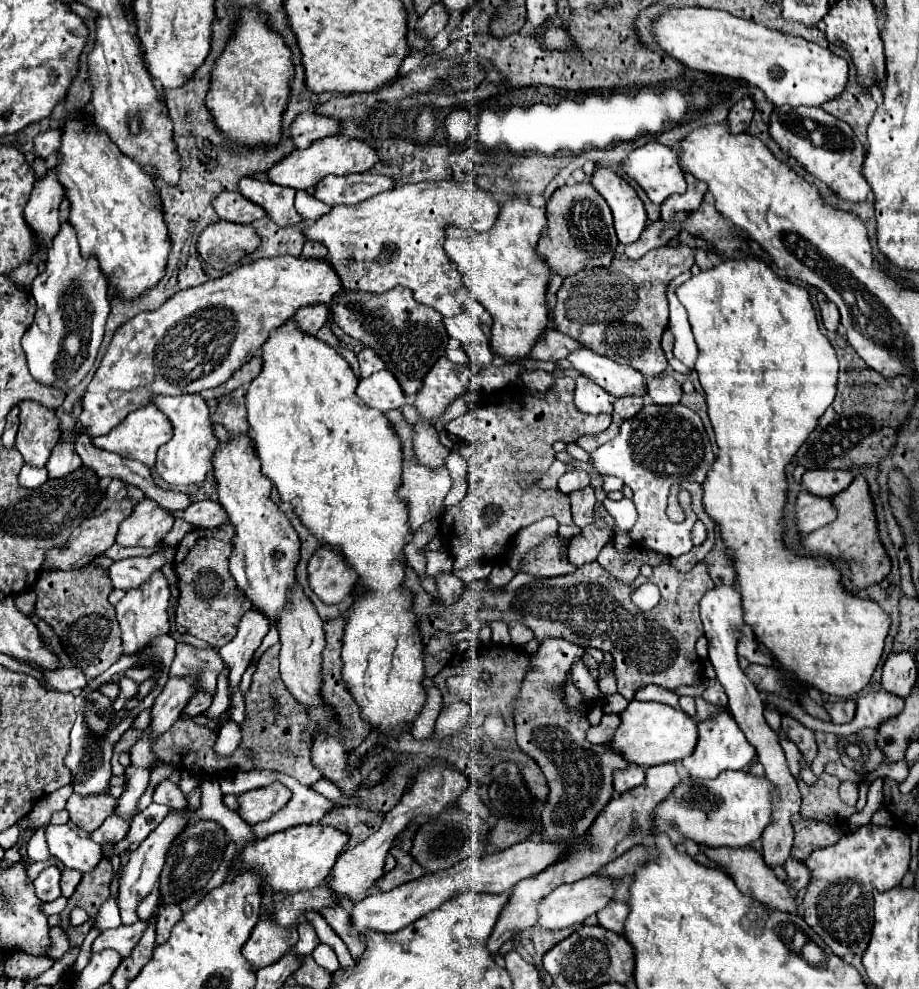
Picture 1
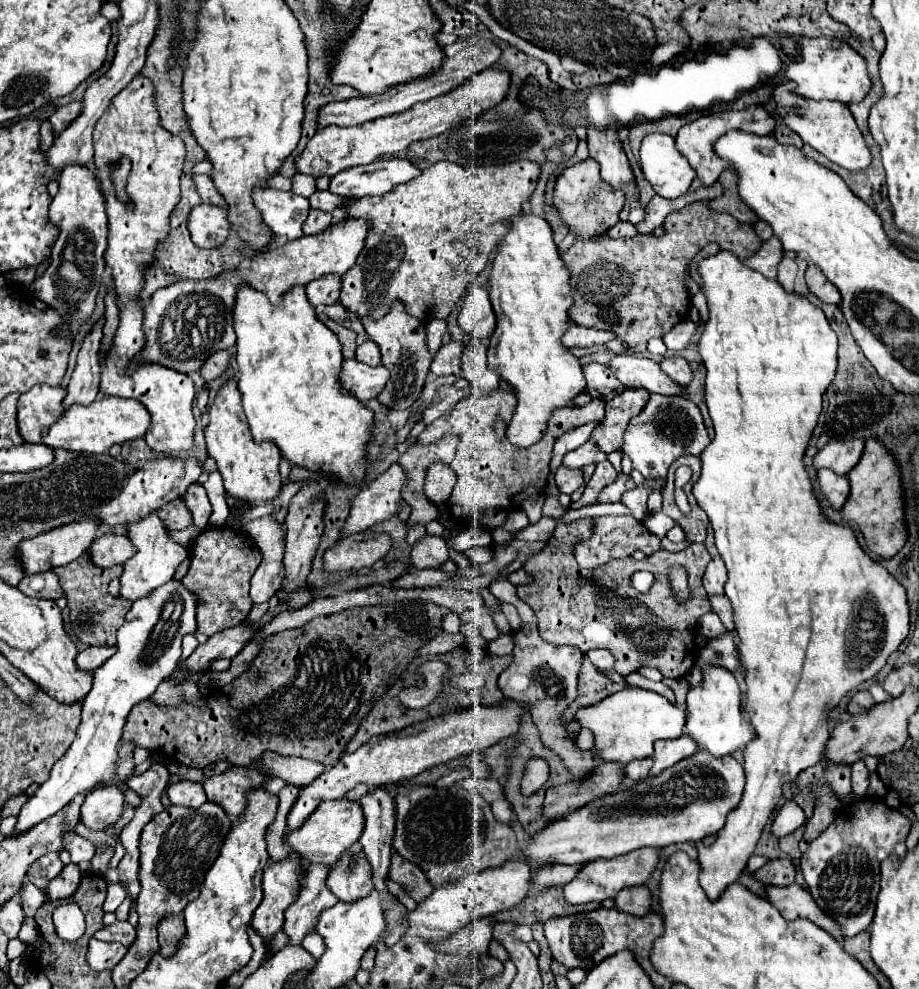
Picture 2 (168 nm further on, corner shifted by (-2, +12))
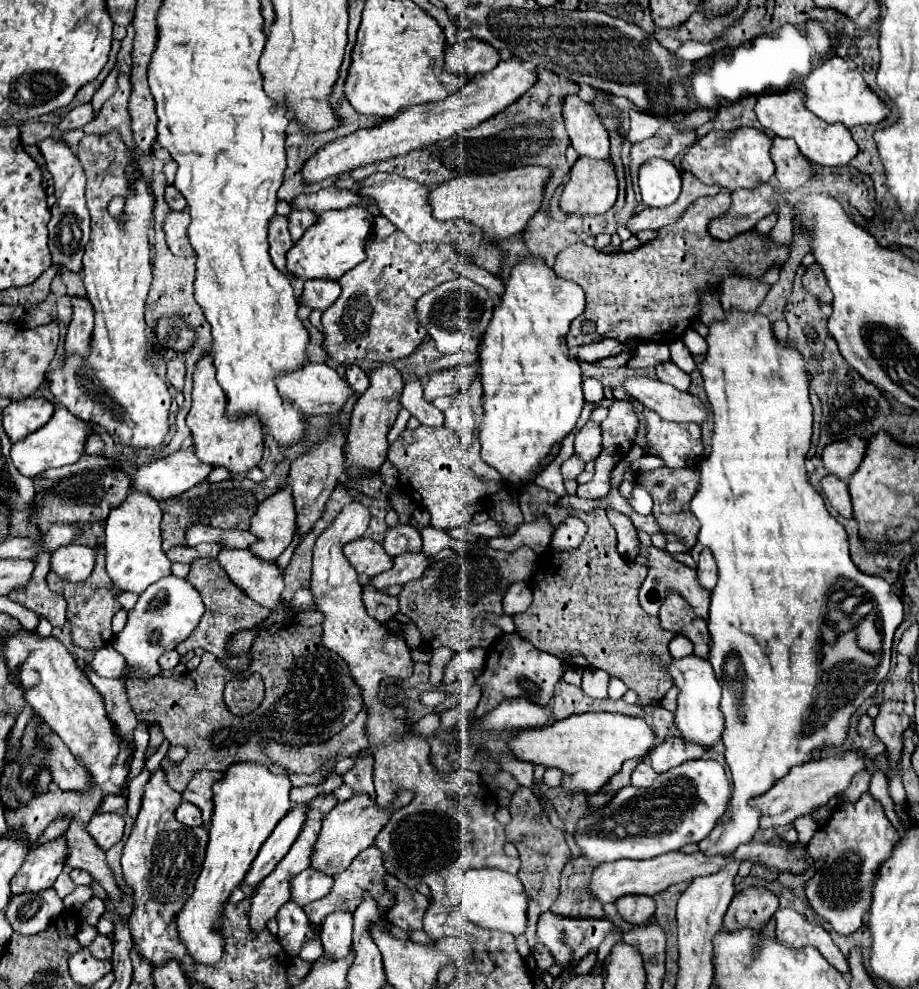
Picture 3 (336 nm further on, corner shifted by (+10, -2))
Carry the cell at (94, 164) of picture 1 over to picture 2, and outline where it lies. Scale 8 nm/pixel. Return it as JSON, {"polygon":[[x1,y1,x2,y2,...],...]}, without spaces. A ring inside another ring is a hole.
{"polygon":[[120,161,120,165,112,165,112,183,116,185,116,193,120,193,120,201,128,201,128,193,124,193,124,181,128,179,130,165,128,161]]}

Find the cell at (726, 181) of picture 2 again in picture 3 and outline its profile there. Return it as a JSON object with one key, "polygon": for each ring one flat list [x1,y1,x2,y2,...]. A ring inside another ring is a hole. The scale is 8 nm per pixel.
{"polygon":[[768,183,758,189,734,191,730,211,726,217,710,223,710,235,720,241,728,241,744,231,750,231,762,217,774,213,776,207,772,207,772,203,776,203,776,193]]}

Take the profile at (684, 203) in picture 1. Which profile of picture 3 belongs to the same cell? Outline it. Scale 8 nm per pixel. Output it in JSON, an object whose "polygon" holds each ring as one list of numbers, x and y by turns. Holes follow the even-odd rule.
{"polygon":[[744,127,736,133,730,131,710,131,698,143,694,143,688,153,682,157,682,167,694,173,706,185,718,185,728,191,752,189,762,183,768,183,774,175,774,161,770,157,772,139,762,131]]}

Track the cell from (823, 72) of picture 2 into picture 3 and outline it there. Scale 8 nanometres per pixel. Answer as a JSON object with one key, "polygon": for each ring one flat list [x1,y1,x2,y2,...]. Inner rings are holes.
{"polygon":[[838,55,816,67,802,81,802,91,806,93,806,107,826,123,844,123,850,129,854,125,880,123,890,115,888,105,866,85,856,63]]}

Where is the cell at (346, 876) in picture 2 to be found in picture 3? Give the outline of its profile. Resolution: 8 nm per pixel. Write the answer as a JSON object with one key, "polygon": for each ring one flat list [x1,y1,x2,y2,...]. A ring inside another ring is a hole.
{"polygon":[[338,911,326,917,320,933,324,945,324,957,342,959,350,953,352,945,352,915]]}

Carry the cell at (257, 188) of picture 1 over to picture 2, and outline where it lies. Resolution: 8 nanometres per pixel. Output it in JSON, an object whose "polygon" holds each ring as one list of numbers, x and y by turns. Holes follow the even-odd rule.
{"polygon":[[266,187,256,189,252,199,256,201,256,209,260,209,262,221,274,233,286,239,298,239,302,235,302,223,310,211,310,201,306,197]]}

